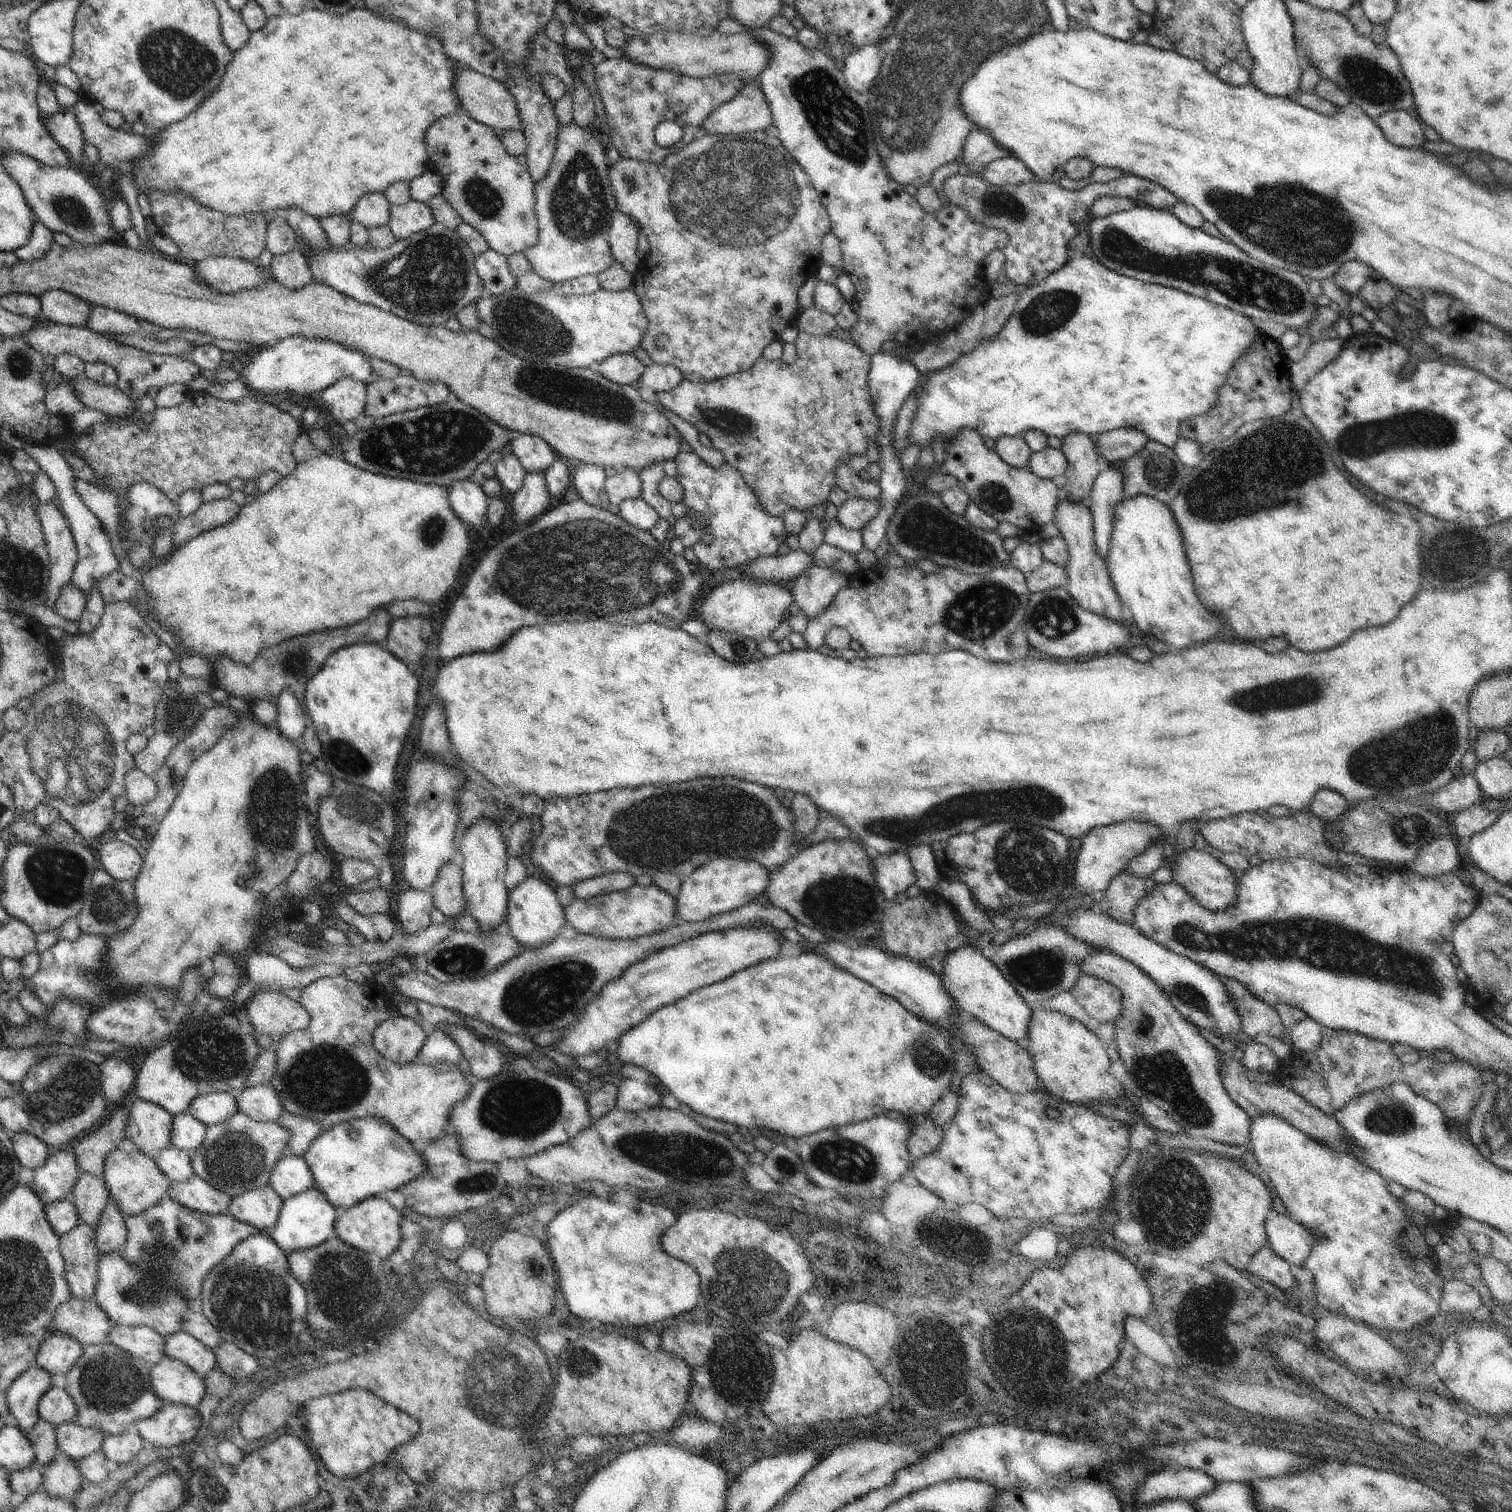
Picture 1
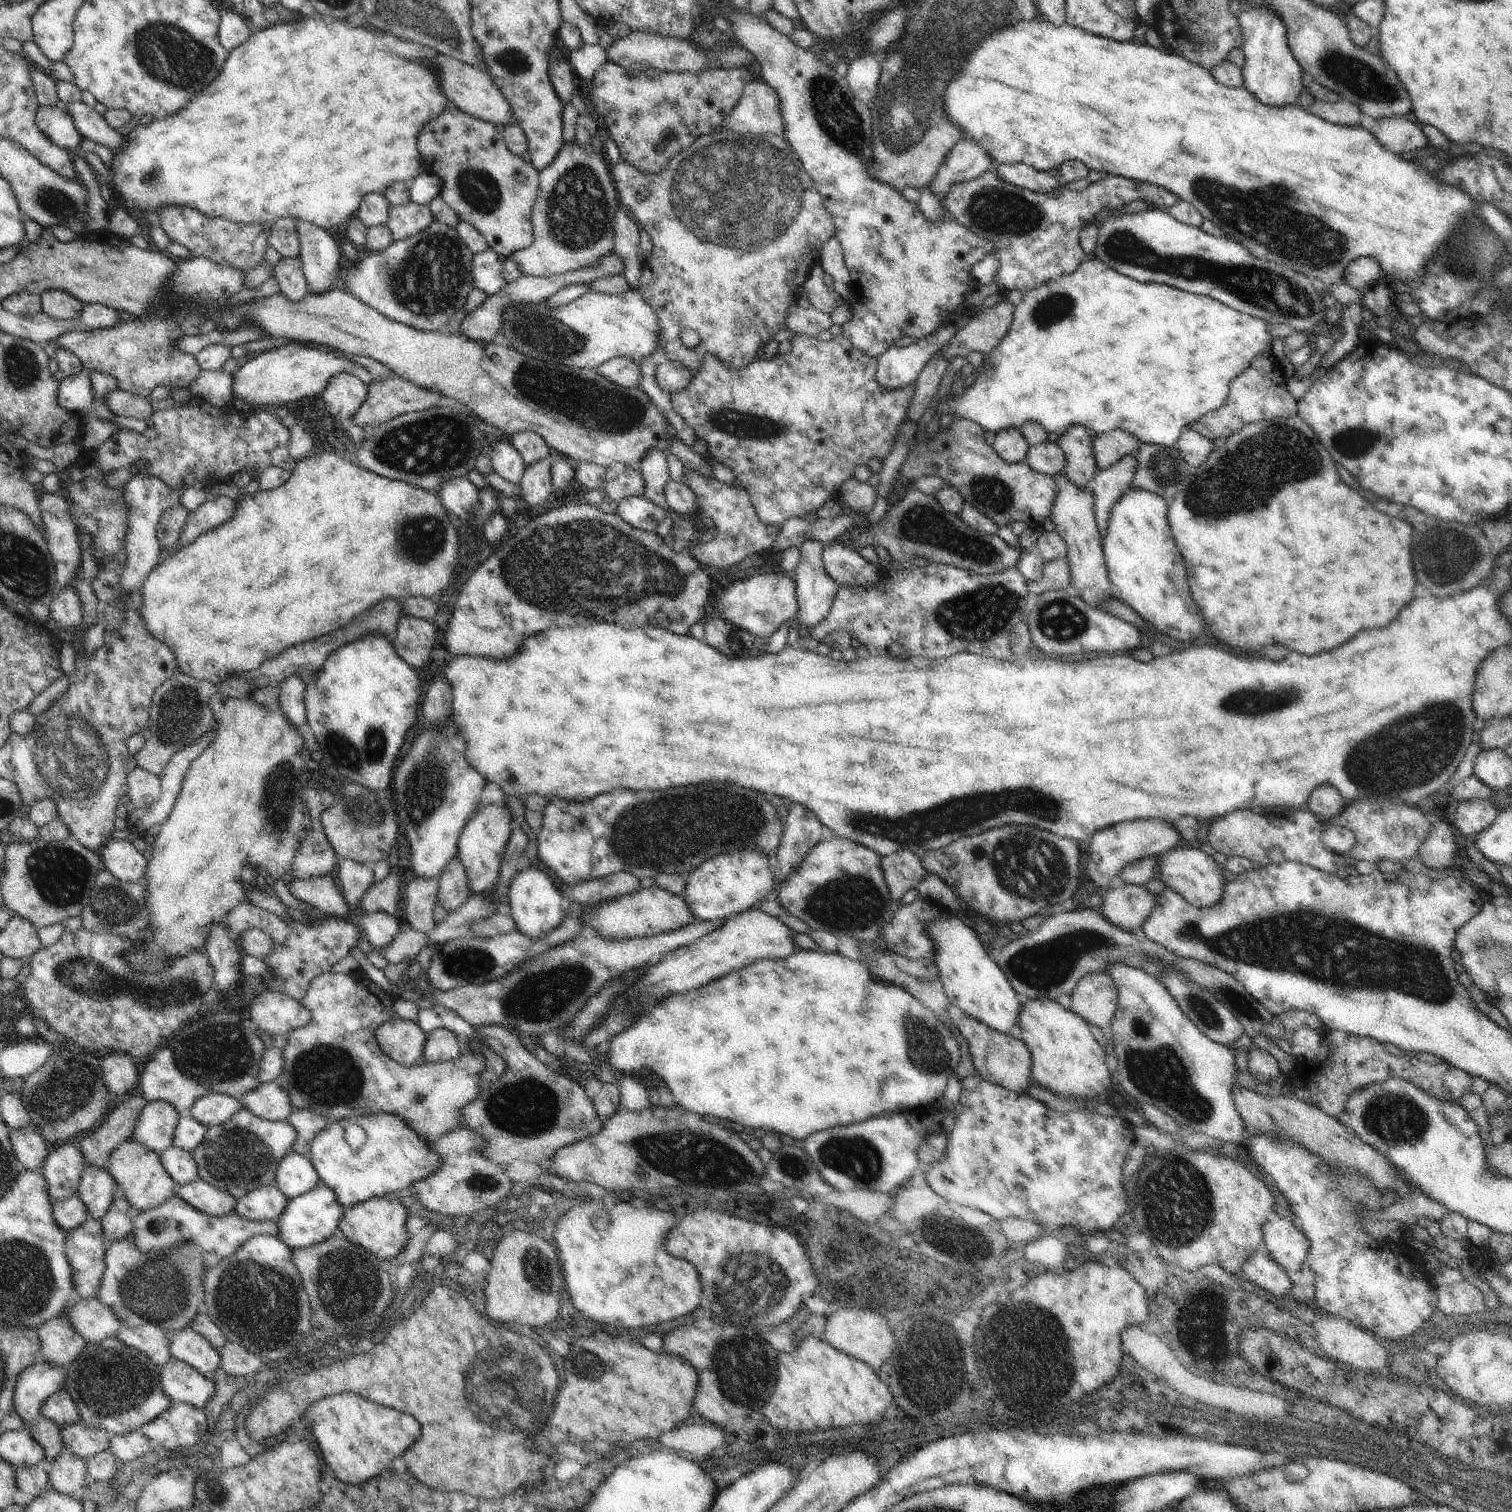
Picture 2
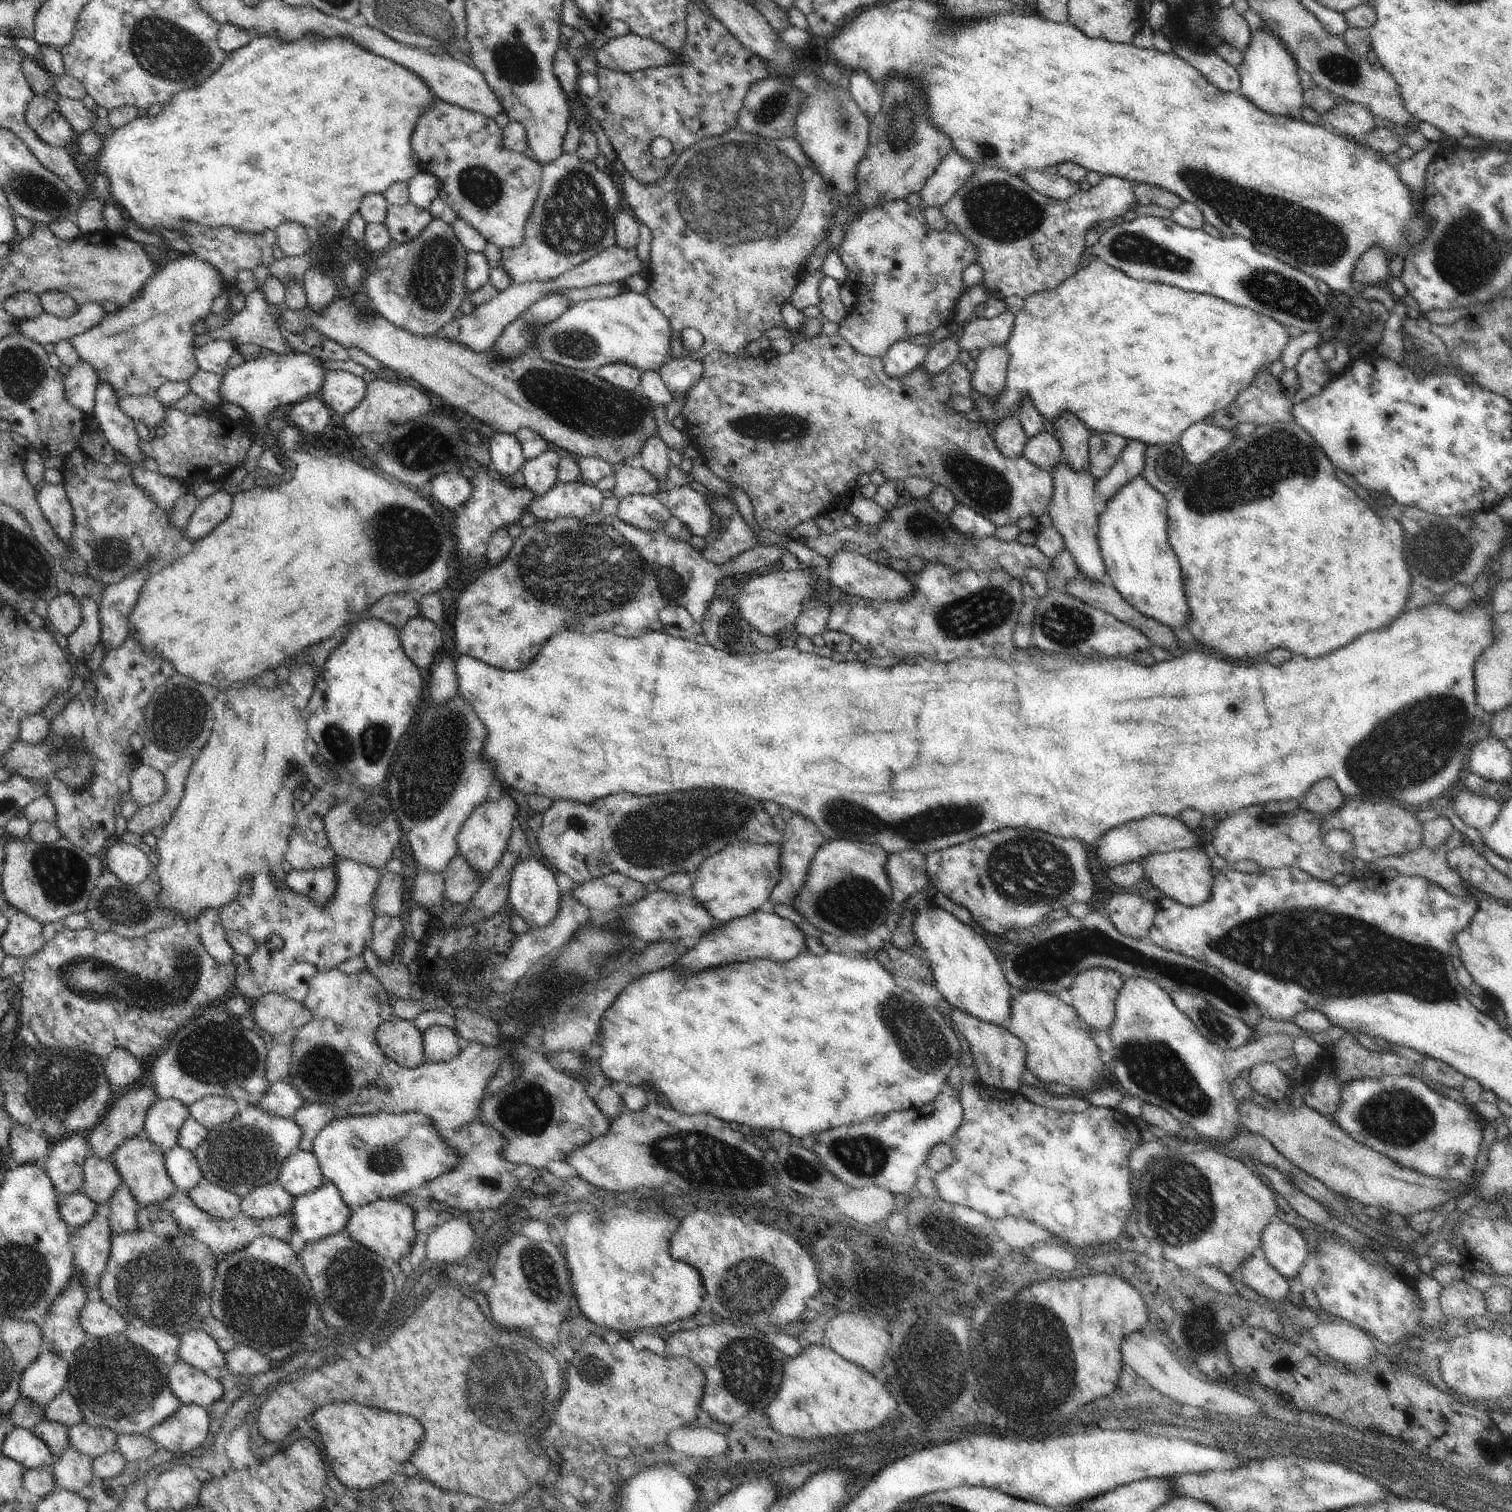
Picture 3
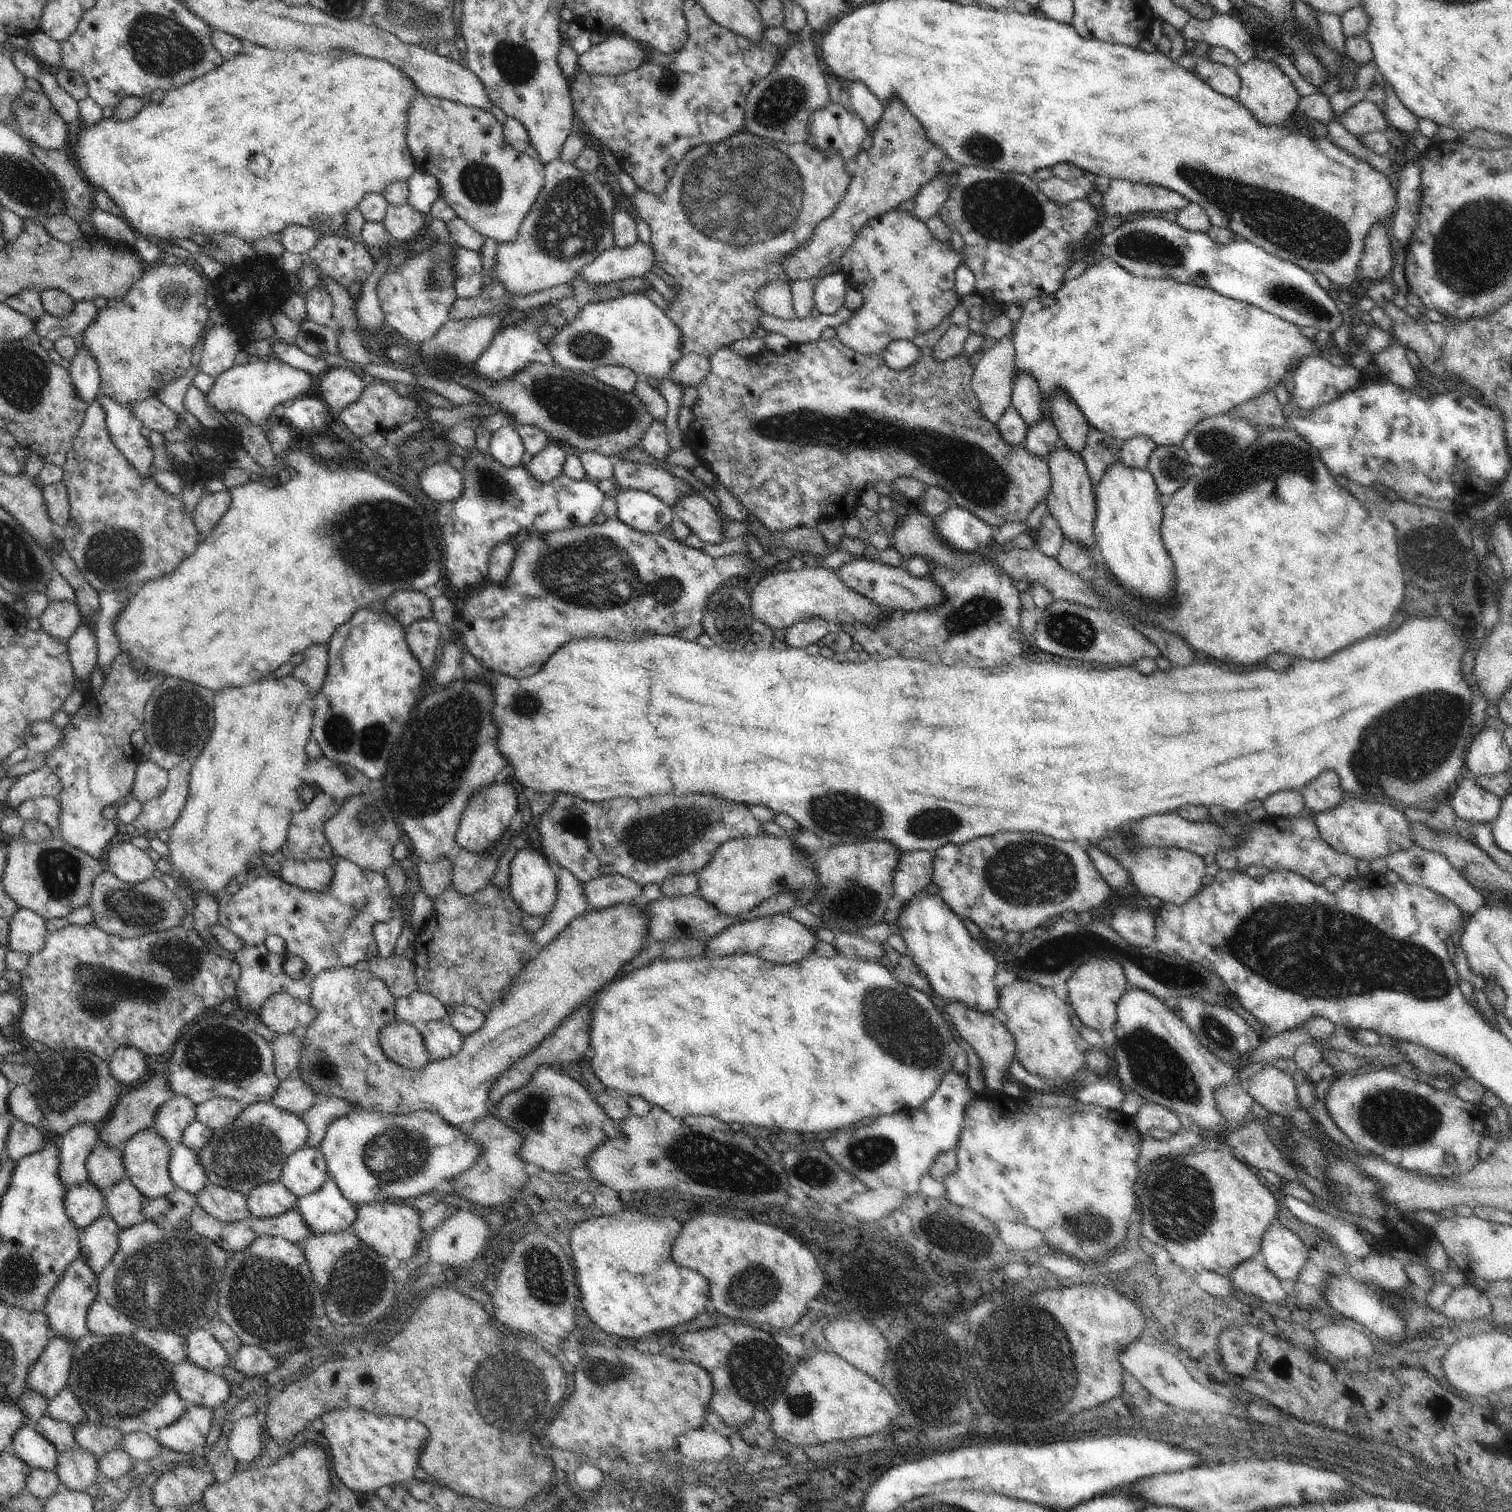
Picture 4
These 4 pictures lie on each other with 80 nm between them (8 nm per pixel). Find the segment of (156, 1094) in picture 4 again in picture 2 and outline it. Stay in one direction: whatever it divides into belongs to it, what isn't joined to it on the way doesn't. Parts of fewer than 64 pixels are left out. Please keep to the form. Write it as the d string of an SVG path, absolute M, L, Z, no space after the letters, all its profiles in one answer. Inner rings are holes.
M140 1094L117 1103L108 1118L80 1146L88 1164L106 1169L111 1152L124 1141L132 1140L138 1117L148 1101Z

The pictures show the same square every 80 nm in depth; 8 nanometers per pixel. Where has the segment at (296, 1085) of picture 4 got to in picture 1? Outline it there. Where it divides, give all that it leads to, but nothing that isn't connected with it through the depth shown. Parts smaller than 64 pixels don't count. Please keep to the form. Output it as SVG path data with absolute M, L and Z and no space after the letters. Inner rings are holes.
M270 1083L246 1087L236 1099L239 1110L257 1121L277 1121L285 1112L280 1095Z

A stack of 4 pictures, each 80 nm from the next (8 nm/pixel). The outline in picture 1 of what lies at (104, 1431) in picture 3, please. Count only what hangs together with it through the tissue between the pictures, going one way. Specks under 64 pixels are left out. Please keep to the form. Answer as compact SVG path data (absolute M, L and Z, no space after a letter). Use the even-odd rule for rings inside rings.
M72 1421L62 1423L55 1431L59 1452L77 1461L100 1449L108 1436L103 1430L83 1427Z

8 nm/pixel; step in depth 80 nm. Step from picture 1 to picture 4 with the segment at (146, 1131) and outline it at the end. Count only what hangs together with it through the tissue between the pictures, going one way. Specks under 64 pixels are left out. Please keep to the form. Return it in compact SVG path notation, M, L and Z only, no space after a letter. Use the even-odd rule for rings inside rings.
M174 1096L158 1108L154 1122L148 1126L148 1129L154 1130L156 1134L164 1138L164 1142L174 1146L181 1141L184 1130L195 1119L196 1105L192 1103L192 1100L184 1096Z

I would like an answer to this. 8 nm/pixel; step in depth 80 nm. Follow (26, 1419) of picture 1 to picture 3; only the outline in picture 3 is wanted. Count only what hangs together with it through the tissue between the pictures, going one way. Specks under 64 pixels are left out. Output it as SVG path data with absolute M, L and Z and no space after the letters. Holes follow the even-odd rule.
M46 1350L20 1378L20 1396L40 1408L45 1408L67 1388L69 1360Z

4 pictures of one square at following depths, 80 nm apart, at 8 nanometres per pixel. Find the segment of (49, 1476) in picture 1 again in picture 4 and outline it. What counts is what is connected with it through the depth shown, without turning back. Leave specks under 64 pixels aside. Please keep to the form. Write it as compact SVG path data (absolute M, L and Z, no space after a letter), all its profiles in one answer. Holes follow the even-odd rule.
M76 1447L72 1451L59 1454L55 1471L61 1486L72 1491L85 1491L95 1483L98 1476L98 1459L90 1452Z

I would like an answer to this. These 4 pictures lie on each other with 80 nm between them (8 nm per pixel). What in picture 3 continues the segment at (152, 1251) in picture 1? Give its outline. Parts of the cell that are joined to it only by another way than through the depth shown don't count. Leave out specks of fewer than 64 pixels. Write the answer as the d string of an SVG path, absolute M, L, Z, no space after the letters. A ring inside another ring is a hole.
M179 1189L164 1202L160 1204L150 1204L150 1206L140 1207L138 1212L137 1228L140 1230L154 1230L160 1240L166 1238L178 1238L178 1236L193 1236L194 1238L206 1244L216 1256L216 1262L220 1263L225 1257L228 1257L242 1248L246 1248L252 1240L260 1236L275 1237L291 1243L292 1234L294 1234L294 1222L292 1215L278 1216L274 1219L254 1219L240 1212L232 1220L223 1220L209 1216L203 1212L188 1196L188 1191Z

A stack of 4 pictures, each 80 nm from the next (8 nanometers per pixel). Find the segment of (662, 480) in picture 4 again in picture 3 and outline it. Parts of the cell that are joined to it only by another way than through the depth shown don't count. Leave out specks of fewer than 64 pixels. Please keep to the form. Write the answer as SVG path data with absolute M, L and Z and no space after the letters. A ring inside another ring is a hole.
M625 463L618 468L614 473L615 484L610 496L620 500L632 494L654 495L658 492L658 480L644 468L632 468Z

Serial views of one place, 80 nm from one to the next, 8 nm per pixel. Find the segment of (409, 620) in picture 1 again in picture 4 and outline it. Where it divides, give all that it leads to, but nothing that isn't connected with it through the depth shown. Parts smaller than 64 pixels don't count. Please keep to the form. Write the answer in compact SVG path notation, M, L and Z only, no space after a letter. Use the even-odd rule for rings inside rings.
M433 618L418 620L404 630L408 650L418 660L422 669L429 669L438 659L440 651L440 626Z

